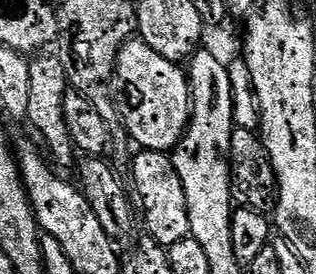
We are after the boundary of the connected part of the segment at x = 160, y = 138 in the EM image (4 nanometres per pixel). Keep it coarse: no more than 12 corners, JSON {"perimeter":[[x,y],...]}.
{"perimeter":[[141,39],[118,52],[112,100],[139,150],[169,154],[190,78]]}

